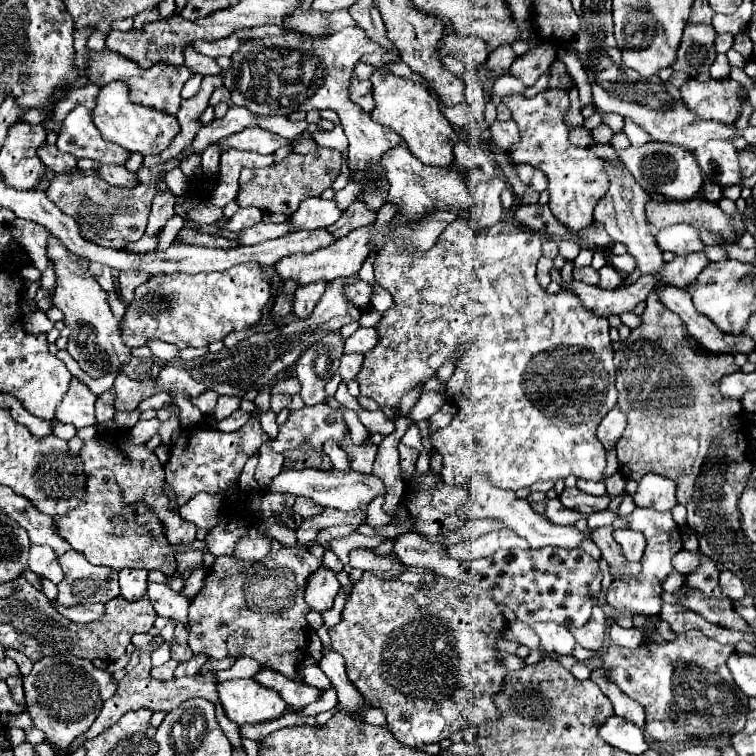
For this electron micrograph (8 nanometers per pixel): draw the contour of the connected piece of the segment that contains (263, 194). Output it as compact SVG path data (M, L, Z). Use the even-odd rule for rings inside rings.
M318 148L308 154L288 154L280 164L266 168L244 168L240 174L240 192L236 202L246 206L256 206L268 212L280 212L290 216L298 204L306 198L320 196L326 188L332 188L334 180L340 176L340 152L334 148Z

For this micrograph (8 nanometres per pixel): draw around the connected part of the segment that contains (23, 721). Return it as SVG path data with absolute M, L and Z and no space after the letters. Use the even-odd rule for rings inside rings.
M20 712L20 714L8 714L8 726L18 726L22 730L30 730L34 724L32 724L32 718L26 714L26 712Z

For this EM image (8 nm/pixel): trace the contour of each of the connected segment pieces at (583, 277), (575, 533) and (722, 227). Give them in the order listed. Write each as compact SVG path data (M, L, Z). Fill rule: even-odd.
M592 266L574 268L574 280L580 280L584 284L596 284L598 282L598 272Z
M470 478L468 486L470 486L470 492L472 492L474 500L482 506L482 516L484 518L494 516L494 518L506 520L510 530L514 530L518 536L522 536L522 538L528 540L530 548L544 548L544 546L578 548L580 542L584 540L584 532L580 532L576 526L558 526L558 524L552 524L542 514L534 512L532 506L526 500L518 500L514 496L514 492L510 492L510 490L498 490L496 486L490 486L490 482L486 482L486 478Z
M698 198L690 202L650 200L646 204L646 214L648 214L648 220L658 228L686 222L692 226L704 226L706 230L720 234L724 242L736 242L738 236L746 232L746 226L740 214L736 214L734 222L730 224L728 216L718 206L710 206L710 202L698 200Z

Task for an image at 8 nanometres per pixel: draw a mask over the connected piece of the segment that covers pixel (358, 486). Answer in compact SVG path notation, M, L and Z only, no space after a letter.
M302 468L302 470L282 470L278 476L274 476L268 484L272 492L282 494L294 494L294 496L306 496L312 498L320 506L336 508L336 510L358 510L362 504L368 504L376 494L384 494L384 486L376 476L362 476L360 472L338 472L338 470L314 470L314 468Z

